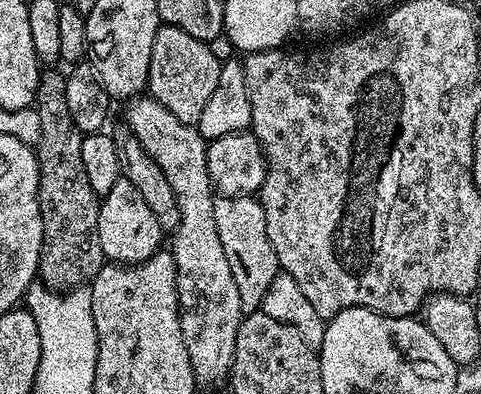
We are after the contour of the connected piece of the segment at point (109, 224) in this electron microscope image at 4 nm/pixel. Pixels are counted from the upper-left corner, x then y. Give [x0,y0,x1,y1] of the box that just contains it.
[99,178,163,266]

